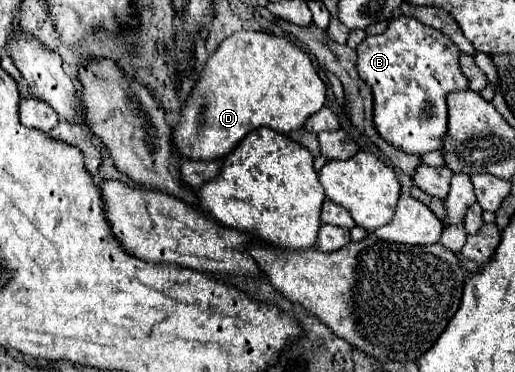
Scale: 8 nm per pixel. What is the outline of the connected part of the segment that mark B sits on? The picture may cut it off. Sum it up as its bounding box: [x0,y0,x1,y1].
[358,17,468,155]

